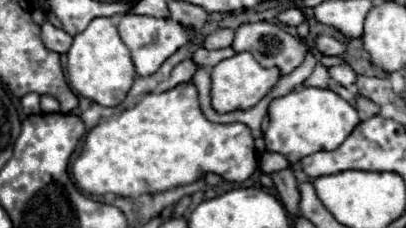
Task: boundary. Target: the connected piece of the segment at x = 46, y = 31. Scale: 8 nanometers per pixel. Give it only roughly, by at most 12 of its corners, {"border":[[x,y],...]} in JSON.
{"border":[[41,25],[45,47],[55,53],[67,53],[73,37],[53,27]]}

